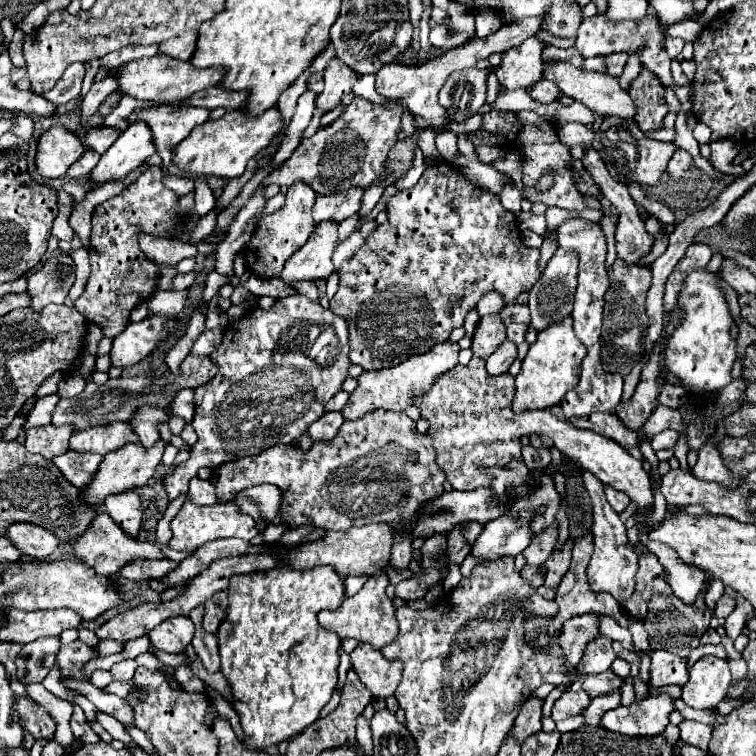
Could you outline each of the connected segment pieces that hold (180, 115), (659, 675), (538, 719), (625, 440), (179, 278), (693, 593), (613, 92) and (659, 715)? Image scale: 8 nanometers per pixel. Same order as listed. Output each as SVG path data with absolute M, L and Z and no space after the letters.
M152 105L134 111L128 117L128 123L144 121L154 139L154 147L162 157L162 163L170 165L172 147L180 143L196 125L206 123L208 119L206 109L200 107L174 107L174 105Z
M652 651L650 665L650 685L684 685L688 681L686 659L670 653L670 651Z
M530 697L528 701L522 703L518 717L514 719L514 725L510 729L510 737L516 741L524 741L530 735L538 733L542 729L542 699Z
M594 413L594 415L586 415L582 419L572 419L572 423L580 429L590 429L594 433L606 435L608 439L614 439L616 443L620 443L626 449L638 447L638 431L628 429L618 419L616 413Z
M178 273L176 277L172 277L172 289L180 291L180 289L188 289L196 285L196 273Z
M646 531L640 533L640 539L664 565L666 581L672 587L674 595L684 603L692 605L698 595L706 591L706 573L698 571L696 567L686 567L684 563L678 563L678 555L674 555L674 551L670 551L670 547L666 547L664 543L646 539Z
M560 63L554 67L546 67L544 69L544 77L554 81L560 91L580 103L584 103L588 109L592 109L594 113L602 115L602 117L622 117L622 119L634 119L638 113L638 107L634 105L630 93L626 89L620 87L616 77L610 77L606 73L596 73L596 71L584 71L584 69L576 69L568 63Z
M670 695L644 697L632 705L620 705L602 715L600 725L612 733L630 737L648 737L664 733L668 715L674 711Z

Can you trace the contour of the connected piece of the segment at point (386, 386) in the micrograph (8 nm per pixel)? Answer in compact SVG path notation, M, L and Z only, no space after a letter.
M452 341L440 343L438 347L432 347L424 355L412 355L398 367L380 369L380 371L364 371L358 379L358 387L352 391L348 403L342 409L344 419L358 419L374 409L390 409L390 411L404 411L406 407L414 405L416 399L424 397L430 387L442 377L446 371L454 369L458 363L458 345Z

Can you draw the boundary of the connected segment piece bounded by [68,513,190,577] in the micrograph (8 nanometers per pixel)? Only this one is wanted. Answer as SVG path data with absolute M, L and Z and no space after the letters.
M98 513L94 517L94 521L90 523L90 527L78 535L74 541L68 543L76 555L76 559L80 559L82 563L90 565L96 575L116 575L118 569L122 565L126 565L128 561L134 561L134 559L160 559L160 557L168 557L168 559L174 559L174 561L182 561L186 555L190 555L190 551L172 551L170 547L158 547L158 545L152 545L152 543L142 543L142 541L136 541L134 537L126 535L106 513Z

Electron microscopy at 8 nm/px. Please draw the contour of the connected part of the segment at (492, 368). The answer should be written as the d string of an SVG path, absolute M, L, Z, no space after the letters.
M504 341L488 359L486 369L490 375L502 375L508 371L512 361L516 359L516 345L512 341Z

